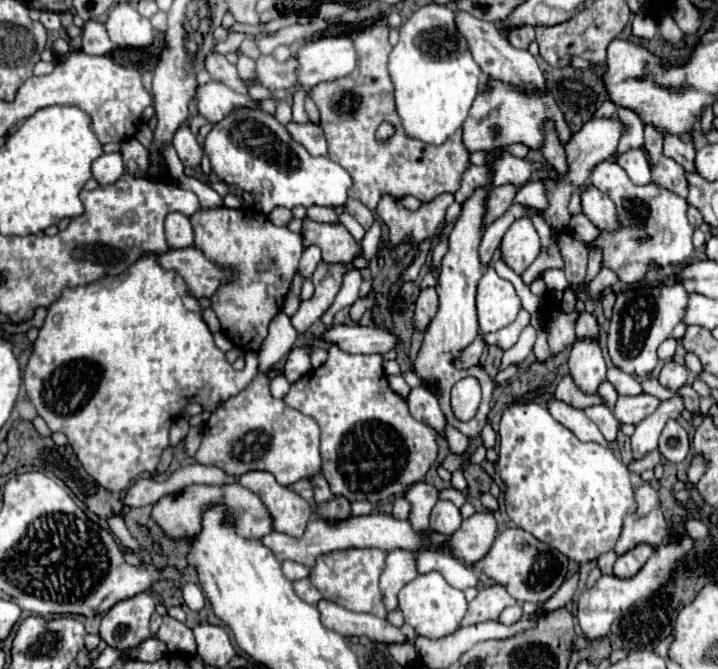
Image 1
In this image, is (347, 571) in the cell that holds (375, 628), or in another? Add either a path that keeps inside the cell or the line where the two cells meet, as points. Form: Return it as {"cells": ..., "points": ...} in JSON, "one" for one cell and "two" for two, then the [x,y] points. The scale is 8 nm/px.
{"cells":"two","points":[[323,598],[356,613],[369,613],[376,617],[386,618]]}

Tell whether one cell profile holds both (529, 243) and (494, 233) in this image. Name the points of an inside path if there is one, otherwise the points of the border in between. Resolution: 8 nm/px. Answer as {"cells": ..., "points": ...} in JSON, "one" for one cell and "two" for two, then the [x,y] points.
{"cells":"two","points":[[500,246],[503,236],[506,234],[506,231],[510,228],[510,225],[512,225],[514,221],[517,221],[522,217],[528,216]]}

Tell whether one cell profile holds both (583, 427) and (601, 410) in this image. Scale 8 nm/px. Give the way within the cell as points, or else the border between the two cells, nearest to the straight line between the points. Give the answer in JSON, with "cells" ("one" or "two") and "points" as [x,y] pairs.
{"cells":"two","points":[[584,410],[586,417],[588,417],[588,419],[591,419],[598,426],[600,433],[602,433],[604,439],[608,441],[610,446]]}

